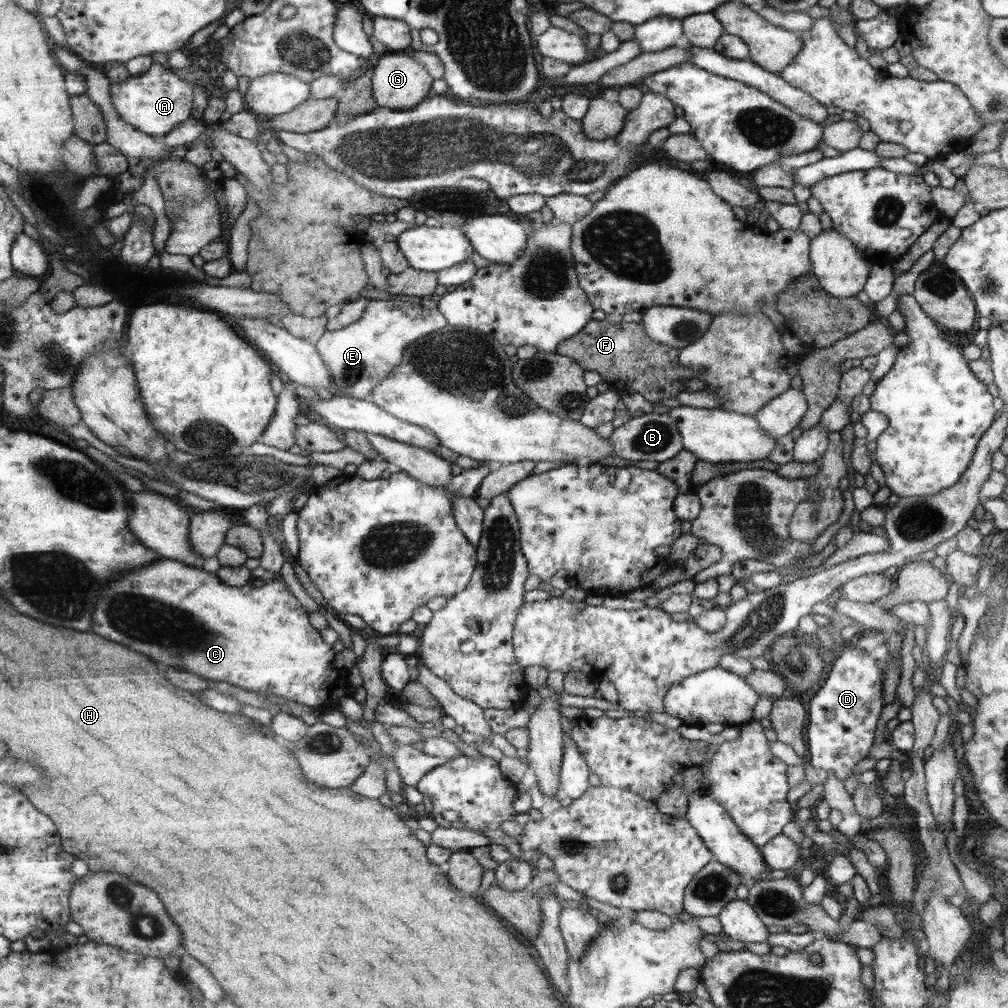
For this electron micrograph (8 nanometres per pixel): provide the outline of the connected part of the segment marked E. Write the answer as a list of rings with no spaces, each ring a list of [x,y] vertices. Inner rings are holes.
[[[372,297],[370,303],[366,303],[364,314],[350,326],[340,330],[325,330],[322,337],[319,337],[315,346],[324,358],[324,362],[332,372],[336,388],[342,395],[356,400],[369,399],[370,394],[379,386],[380,381],[387,380],[392,372],[395,372],[396,365],[403,364],[403,358],[408,345],[418,341],[420,337],[443,329],[448,325],[448,319],[440,313],[437,308],[424,308],[420,303],[405,302],[402,300],[384,300],[382,297]]]

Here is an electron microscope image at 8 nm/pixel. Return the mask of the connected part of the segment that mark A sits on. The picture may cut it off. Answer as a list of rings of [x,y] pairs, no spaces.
[[[154,61],[144,74],[130,75],[125,81],[111,81],[111,98],[115,110],[127,124],[161,139],[178,124],[192,118],[194,85],[186,82],[182,72],[168,69]]]

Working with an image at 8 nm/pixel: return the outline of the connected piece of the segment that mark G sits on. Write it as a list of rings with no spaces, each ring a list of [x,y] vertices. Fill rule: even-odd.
[[[388,51],[371,63],[372,74],[374,74],[371,82],[372,97],[382,108],[410,110],[433,93],[431,86],[434,76],[423,63],[416,61],[407,51]]]

